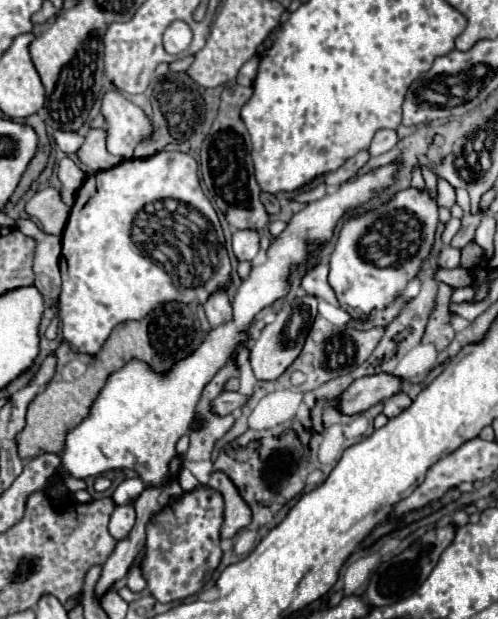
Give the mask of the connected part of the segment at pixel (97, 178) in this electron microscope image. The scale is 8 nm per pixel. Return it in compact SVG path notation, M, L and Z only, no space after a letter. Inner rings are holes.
M158 152L144 160L124 160L122 164L98 174L88 172L62 234L60 270L60 312L64 340L72 350L90 356L96 356L102 350L114 326L128 320L142 320L160 304L170 302L170 288L174 288L178 292L178 300L188 306L202 306L212 294L226 292L230 286L232 264L226 252L218 214L200 188L196 160L182 152ZM154 250L164 250L164 254L168 254L174 266L172 272L166 272L164 266L156 264L156 260L150 256Z

